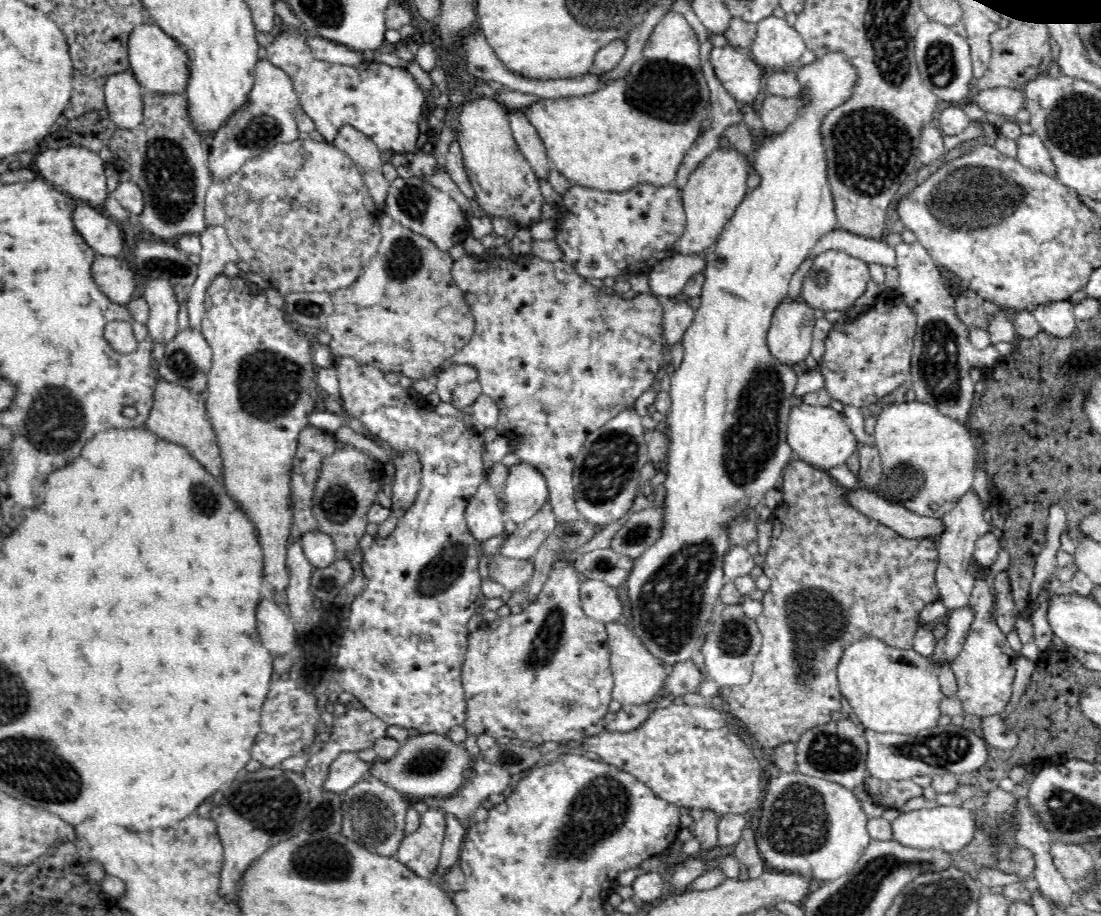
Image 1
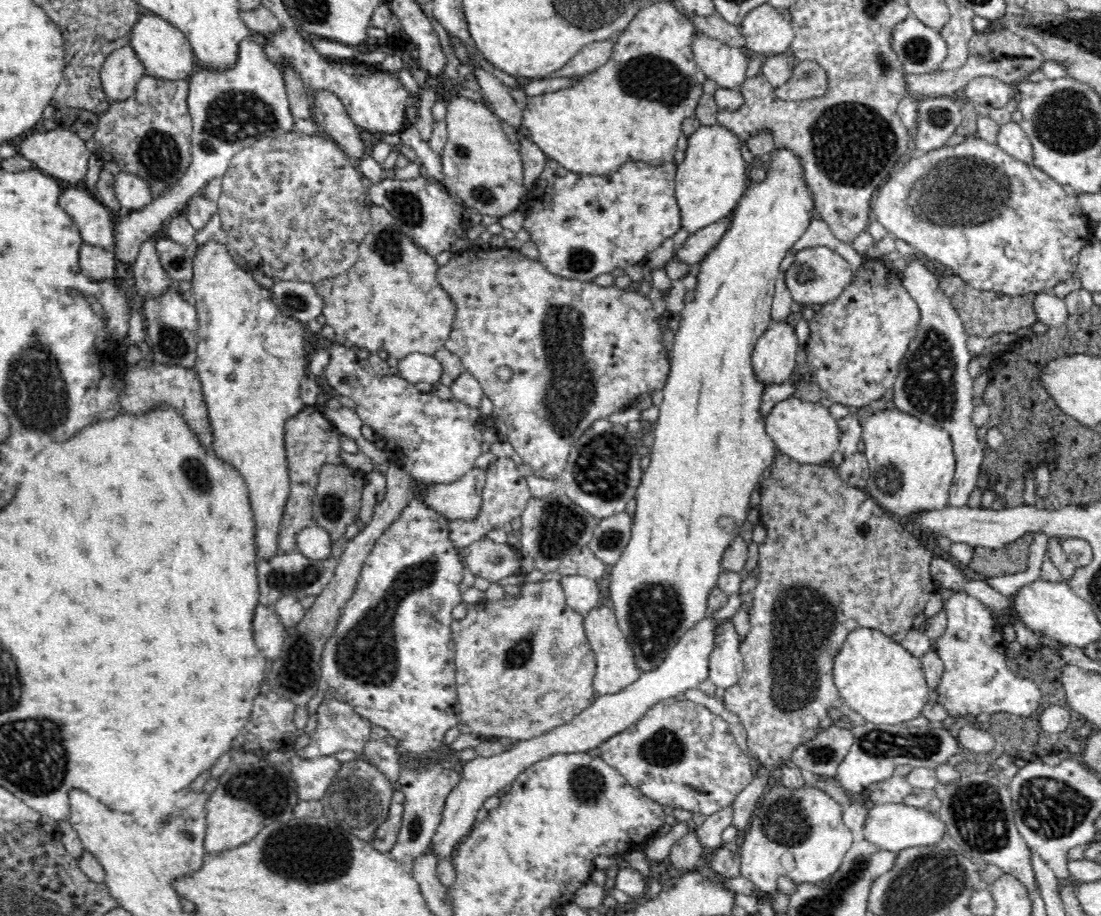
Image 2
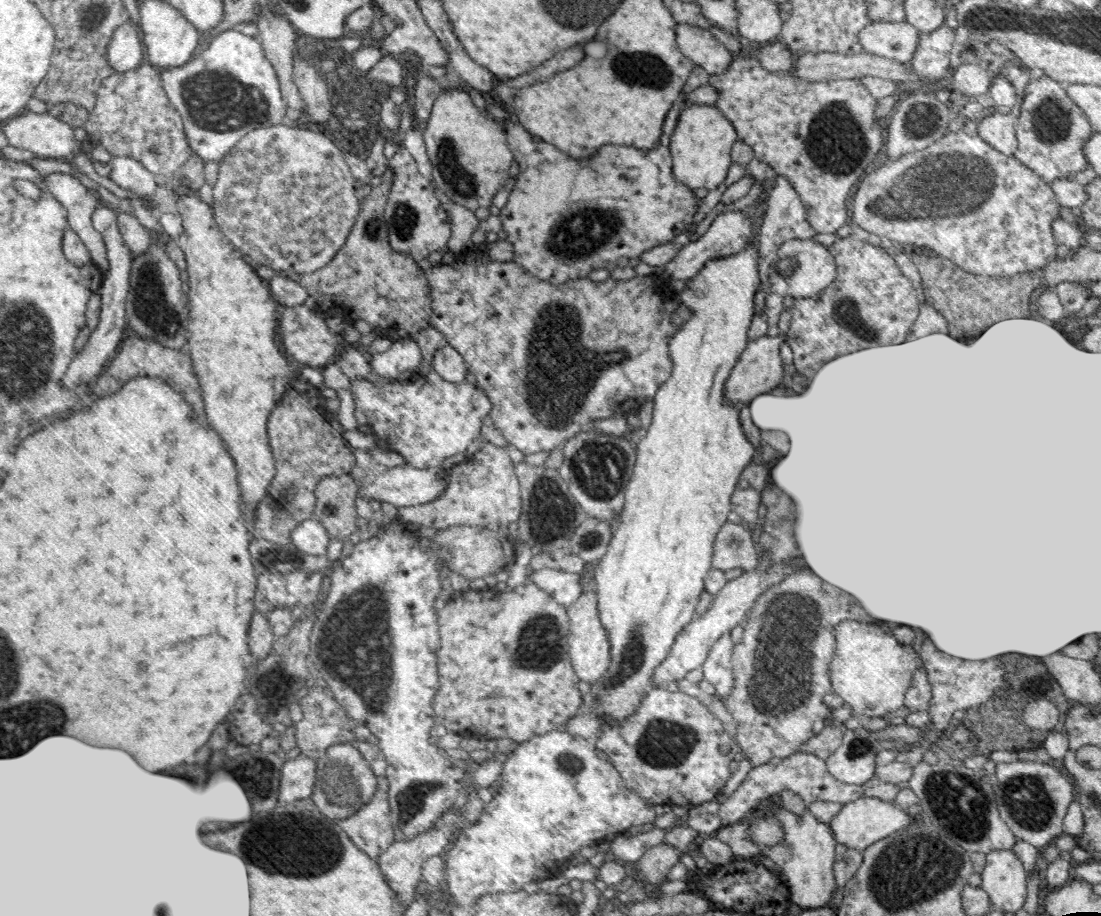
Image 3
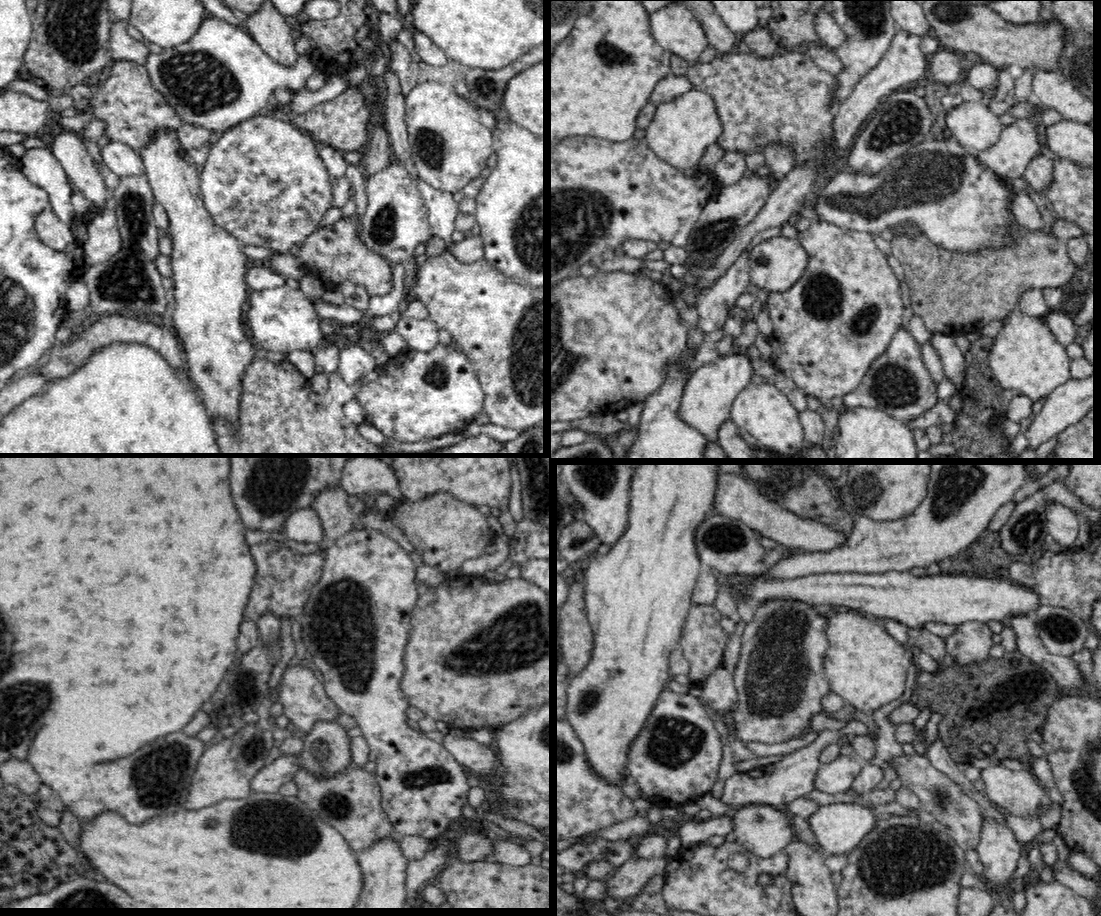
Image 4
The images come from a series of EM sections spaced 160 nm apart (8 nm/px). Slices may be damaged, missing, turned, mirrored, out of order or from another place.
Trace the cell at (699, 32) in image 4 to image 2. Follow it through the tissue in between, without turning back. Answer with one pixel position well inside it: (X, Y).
(728, 66)

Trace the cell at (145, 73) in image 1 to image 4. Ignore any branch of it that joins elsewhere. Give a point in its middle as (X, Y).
(168, 16)

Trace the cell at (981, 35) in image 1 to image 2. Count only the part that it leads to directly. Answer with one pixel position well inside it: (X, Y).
(957, 33)

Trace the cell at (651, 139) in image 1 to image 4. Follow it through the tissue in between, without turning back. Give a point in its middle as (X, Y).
(599, 78)

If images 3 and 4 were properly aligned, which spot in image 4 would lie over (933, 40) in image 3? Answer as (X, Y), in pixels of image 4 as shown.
(924, 41)

